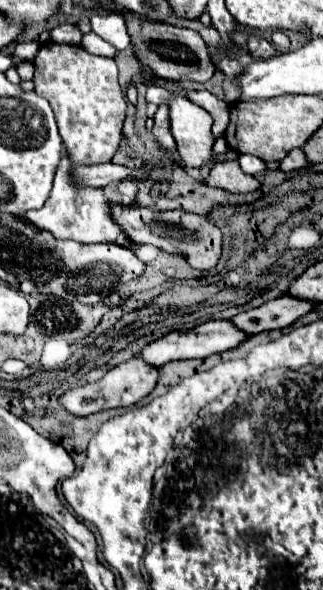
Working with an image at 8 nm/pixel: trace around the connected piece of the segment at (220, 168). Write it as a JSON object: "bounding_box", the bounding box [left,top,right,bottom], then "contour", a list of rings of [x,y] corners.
{"bounding_box":[204,162,260,192],"contour":[[[220,162],[214,164],[208,178],[204,180],[208,186],[218,186],[228,192],[252,192],[260,186],[260,182],[254,176],[248,176],[240,170],[238,162]]]}

